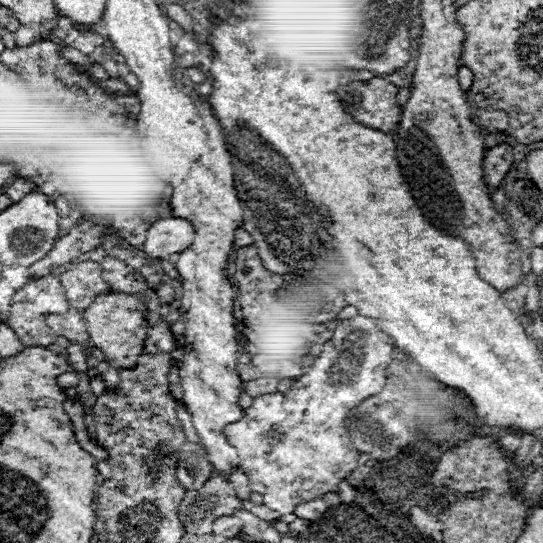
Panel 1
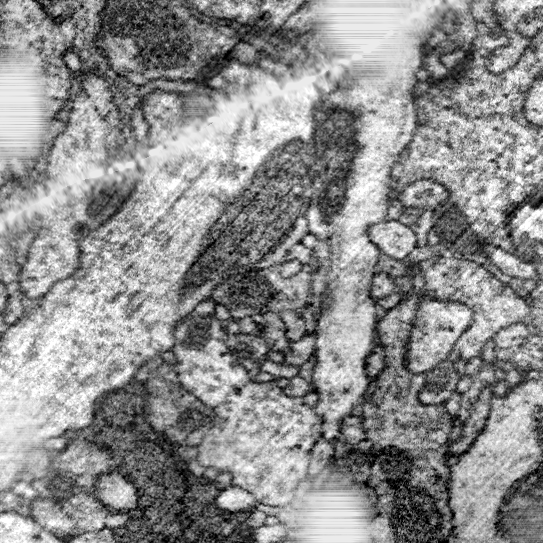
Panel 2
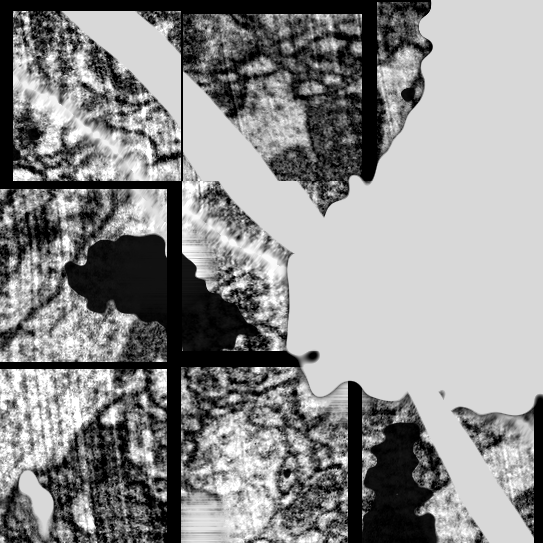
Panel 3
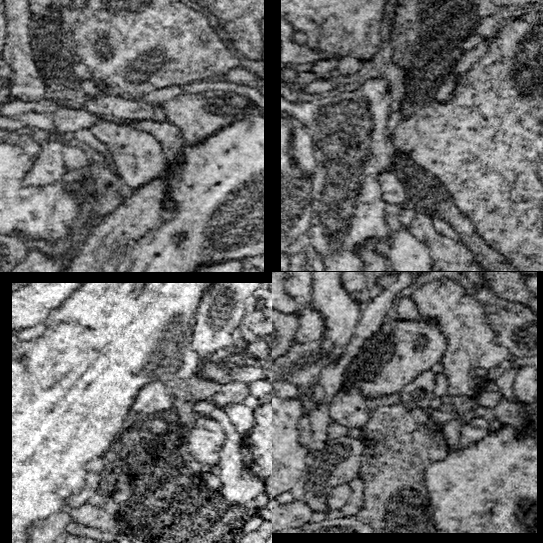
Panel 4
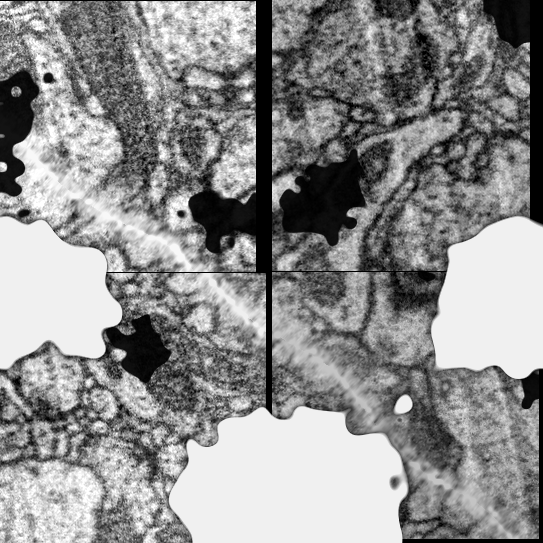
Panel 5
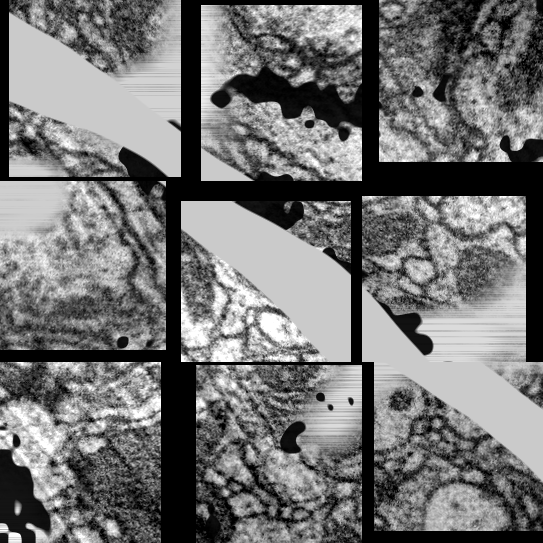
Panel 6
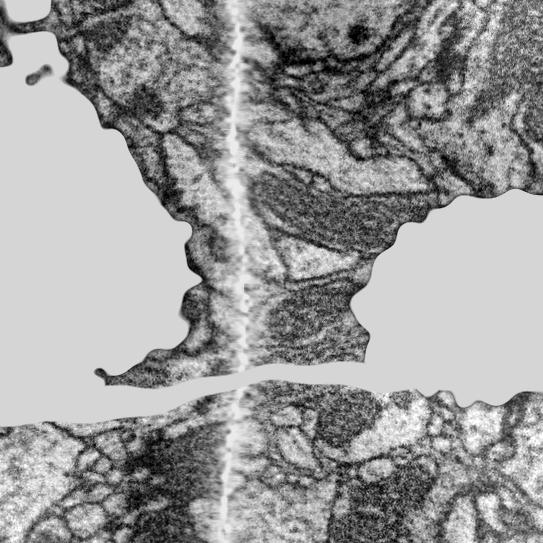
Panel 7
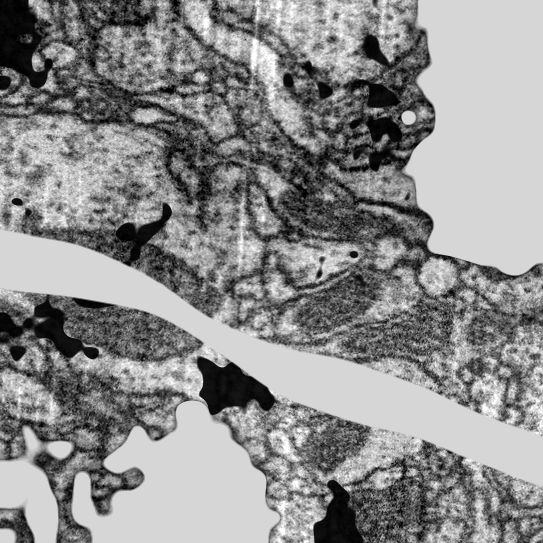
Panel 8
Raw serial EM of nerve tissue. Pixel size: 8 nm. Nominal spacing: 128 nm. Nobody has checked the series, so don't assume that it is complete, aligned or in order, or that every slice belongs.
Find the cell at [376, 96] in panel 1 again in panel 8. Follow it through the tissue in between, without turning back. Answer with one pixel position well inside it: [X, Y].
[407, 185]

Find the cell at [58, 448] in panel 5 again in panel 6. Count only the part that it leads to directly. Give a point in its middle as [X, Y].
[473, 476]

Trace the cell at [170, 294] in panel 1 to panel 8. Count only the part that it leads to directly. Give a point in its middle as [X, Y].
[93, 197]

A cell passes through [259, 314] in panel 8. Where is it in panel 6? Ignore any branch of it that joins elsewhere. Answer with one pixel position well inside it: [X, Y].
[144, 279]

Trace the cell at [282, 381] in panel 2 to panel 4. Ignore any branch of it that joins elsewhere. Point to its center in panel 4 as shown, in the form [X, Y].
[284, 390]

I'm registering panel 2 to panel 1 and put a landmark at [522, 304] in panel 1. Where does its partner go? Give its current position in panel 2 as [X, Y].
[28, 300]

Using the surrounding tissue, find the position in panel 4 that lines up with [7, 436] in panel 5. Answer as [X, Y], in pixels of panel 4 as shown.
[517, 431]

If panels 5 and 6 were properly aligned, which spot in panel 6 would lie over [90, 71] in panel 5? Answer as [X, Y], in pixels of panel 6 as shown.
[487, 5]

